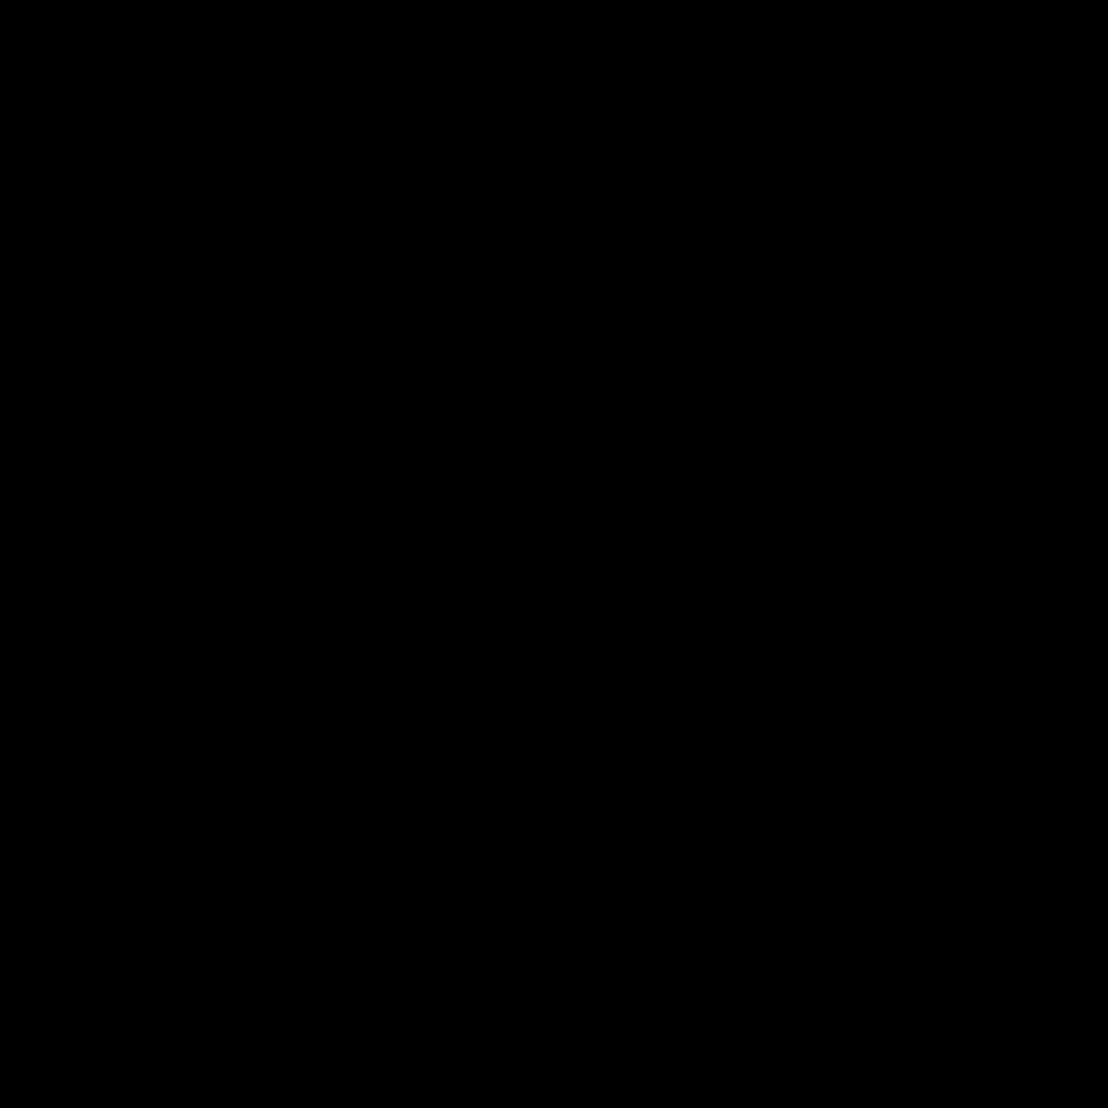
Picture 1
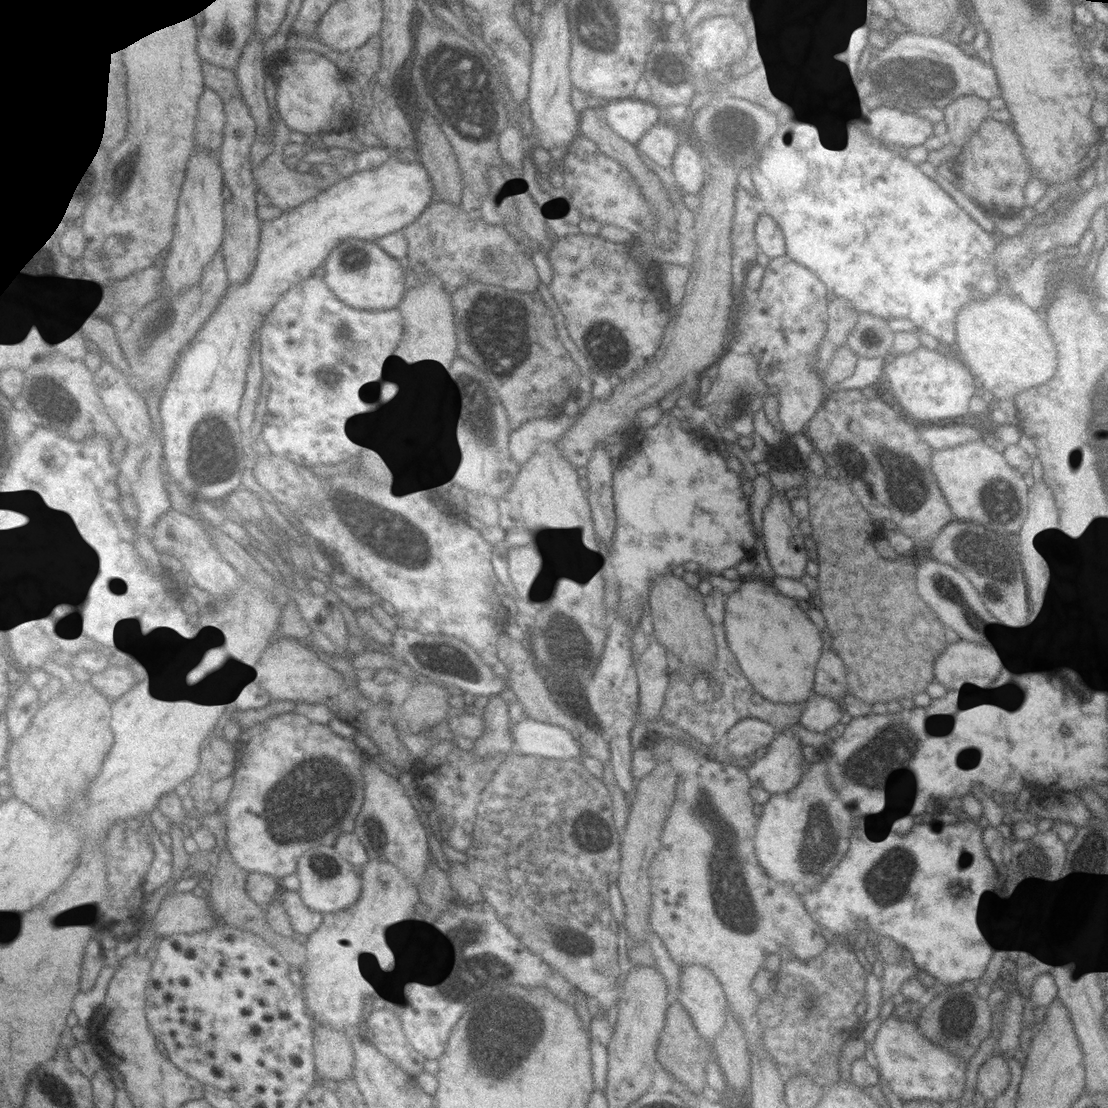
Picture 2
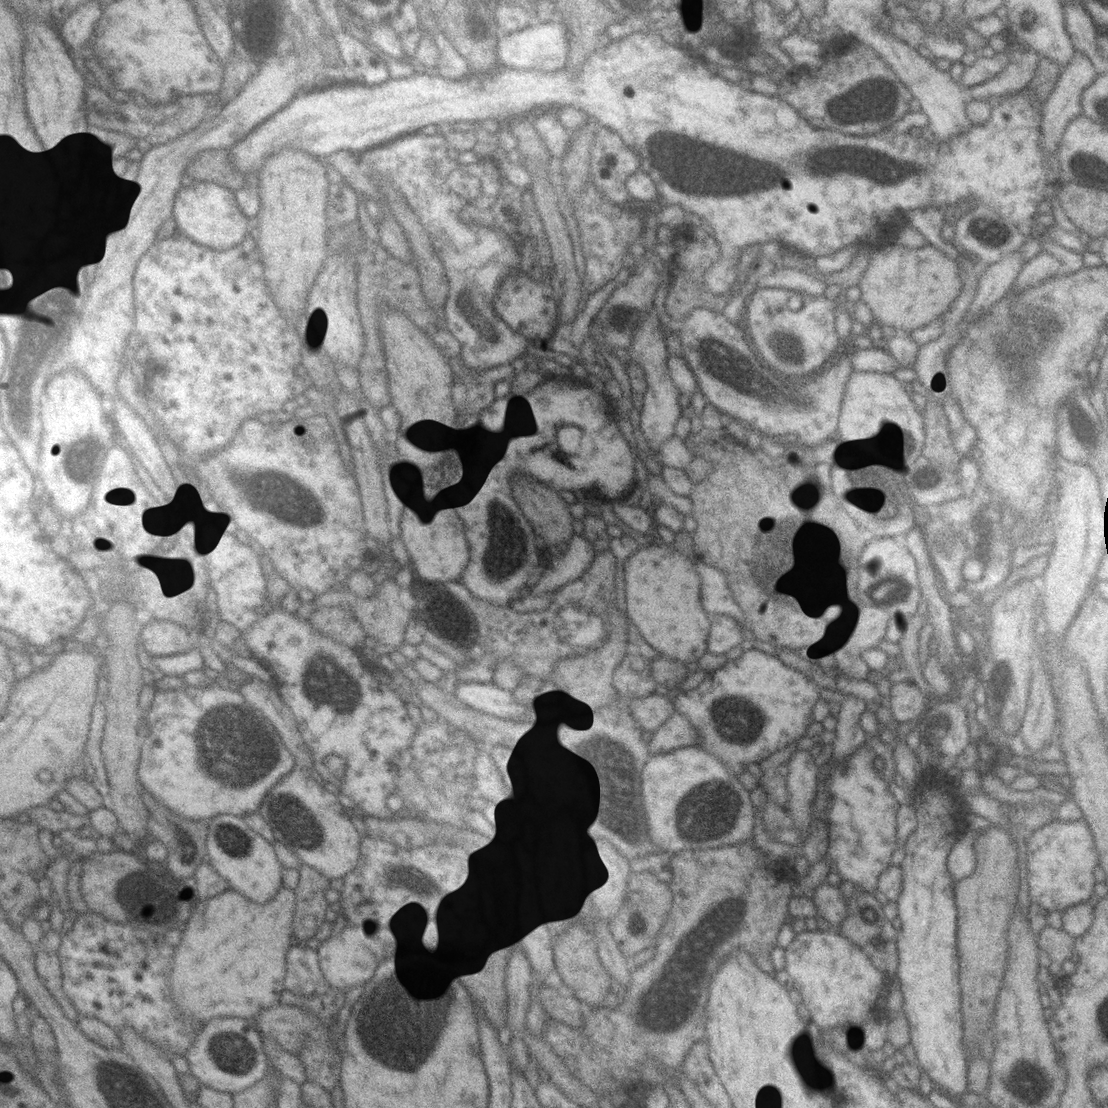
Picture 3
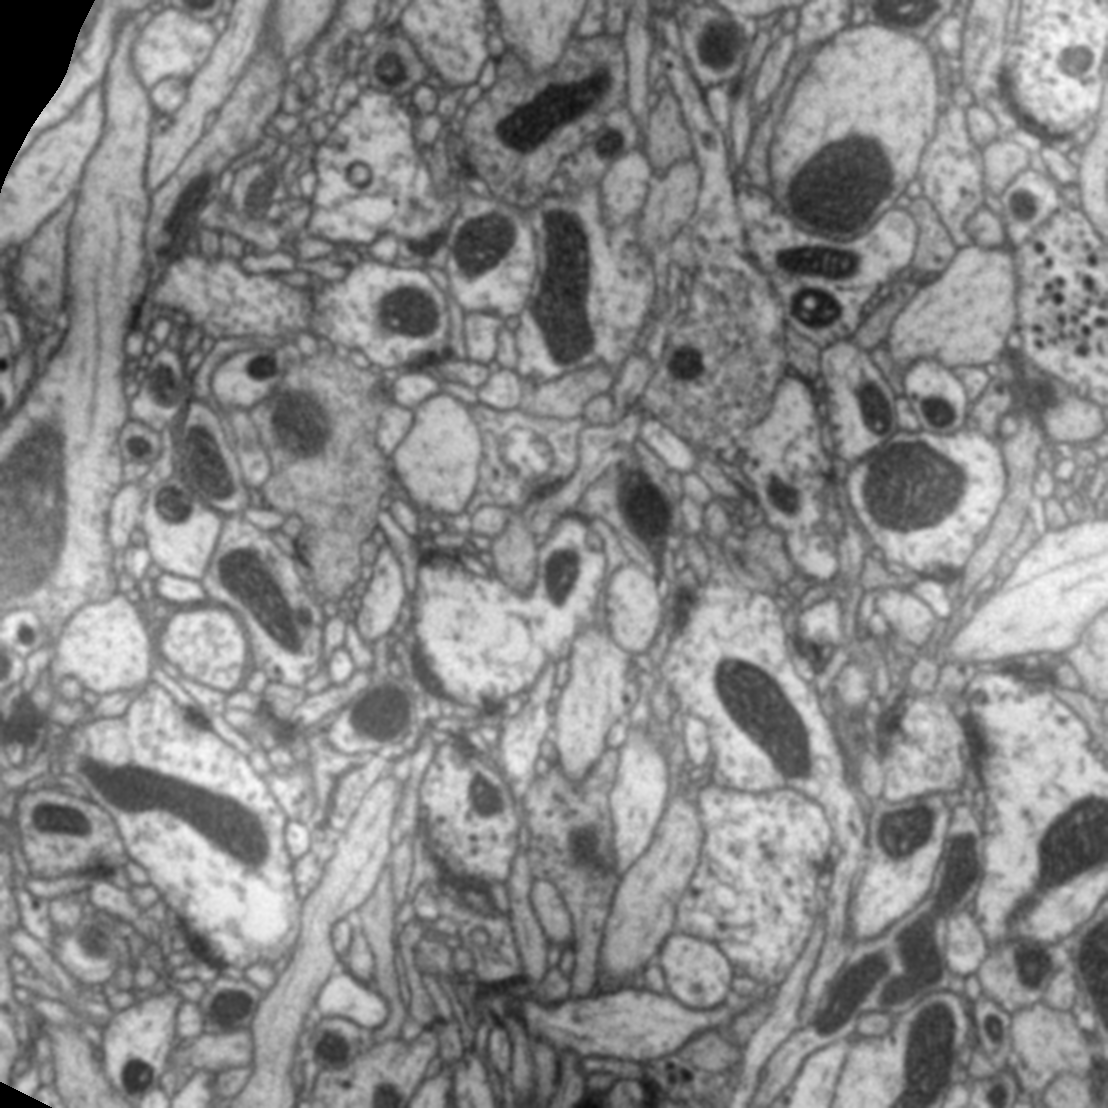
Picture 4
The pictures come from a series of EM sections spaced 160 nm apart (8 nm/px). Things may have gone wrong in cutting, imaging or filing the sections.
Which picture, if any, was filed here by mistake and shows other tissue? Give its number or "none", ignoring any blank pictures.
none

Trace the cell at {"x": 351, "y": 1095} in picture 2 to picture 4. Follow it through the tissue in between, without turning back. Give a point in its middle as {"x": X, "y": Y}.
{"x": 1003, "y": 160}

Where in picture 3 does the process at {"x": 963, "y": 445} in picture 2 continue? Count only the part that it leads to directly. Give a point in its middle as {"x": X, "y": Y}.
{"x": 877, "y": 417}

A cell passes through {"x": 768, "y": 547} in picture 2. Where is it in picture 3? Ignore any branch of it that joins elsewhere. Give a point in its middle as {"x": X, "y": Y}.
{"x": 660, "y": 410}

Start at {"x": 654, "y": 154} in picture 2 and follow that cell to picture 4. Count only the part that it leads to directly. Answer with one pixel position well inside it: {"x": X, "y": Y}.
{"x": 359, "y": 961}

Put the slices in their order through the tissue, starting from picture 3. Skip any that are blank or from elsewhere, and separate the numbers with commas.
3, 4, 2

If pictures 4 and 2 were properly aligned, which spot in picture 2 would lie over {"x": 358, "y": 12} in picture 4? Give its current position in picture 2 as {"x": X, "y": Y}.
{"x": 1012, "y": 1042}

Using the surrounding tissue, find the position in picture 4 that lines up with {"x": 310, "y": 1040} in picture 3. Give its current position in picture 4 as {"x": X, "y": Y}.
{"x": 947, "y": 188}

